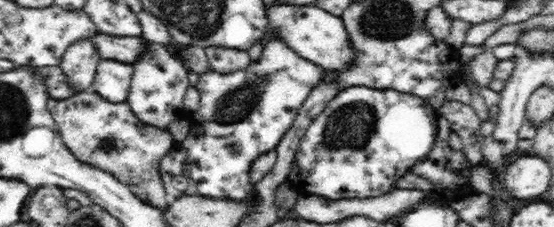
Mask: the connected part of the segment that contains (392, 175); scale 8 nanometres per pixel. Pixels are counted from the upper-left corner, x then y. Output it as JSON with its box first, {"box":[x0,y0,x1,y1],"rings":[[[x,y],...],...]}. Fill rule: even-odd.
{"box":[287,86,437,200],"rings":[[[352,86],[340,90],[320,115],[312,119],[298,151],[287,182],[303,196],[323,196],[330,200],[380,198],[394,191],[396,183],[412,170],[416,163],[424,161],[437,137],[437,110],[416,95],[394,90]]]}

